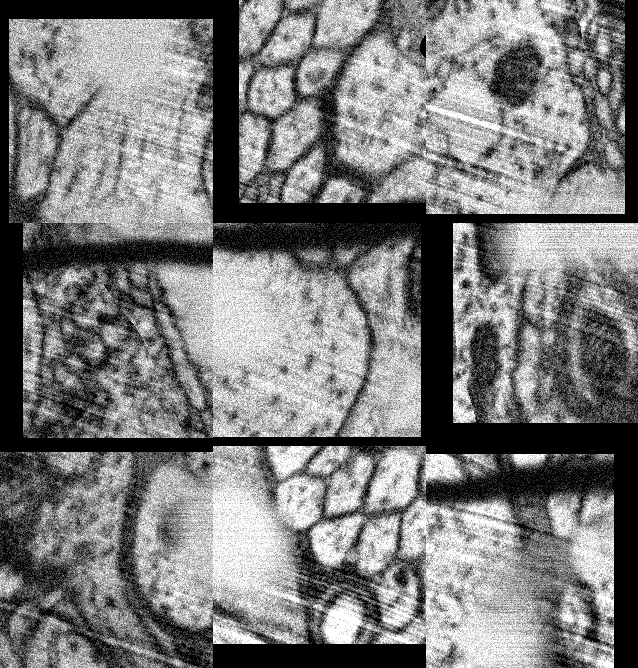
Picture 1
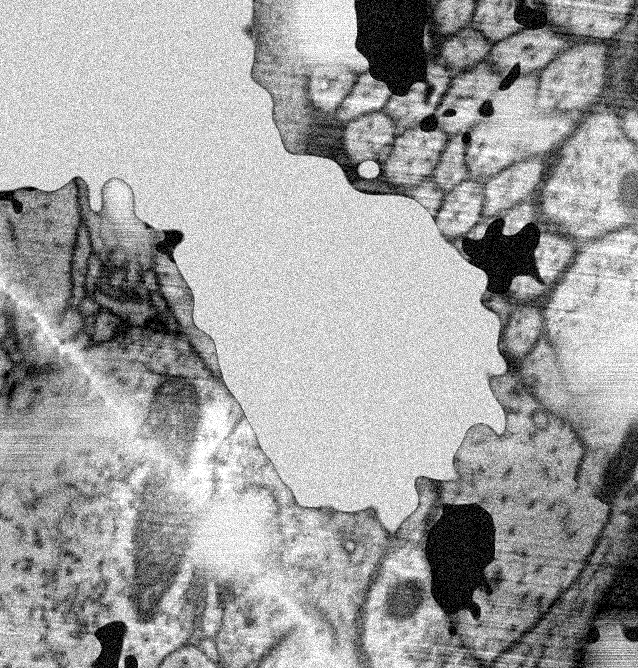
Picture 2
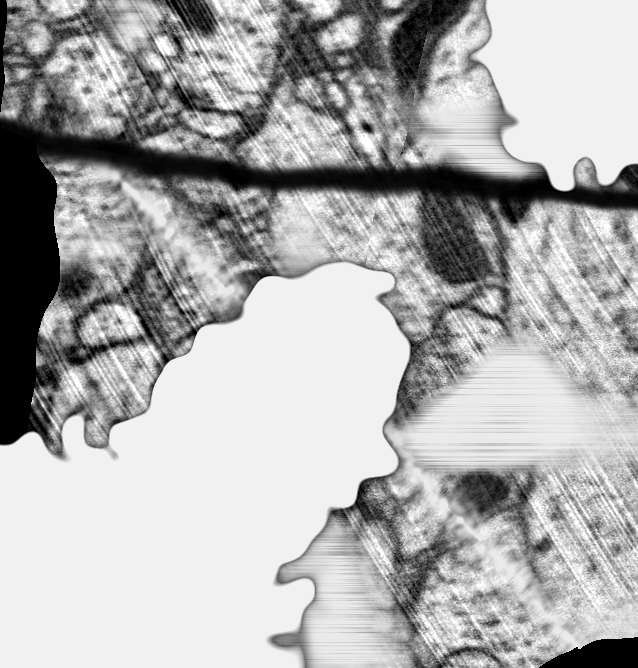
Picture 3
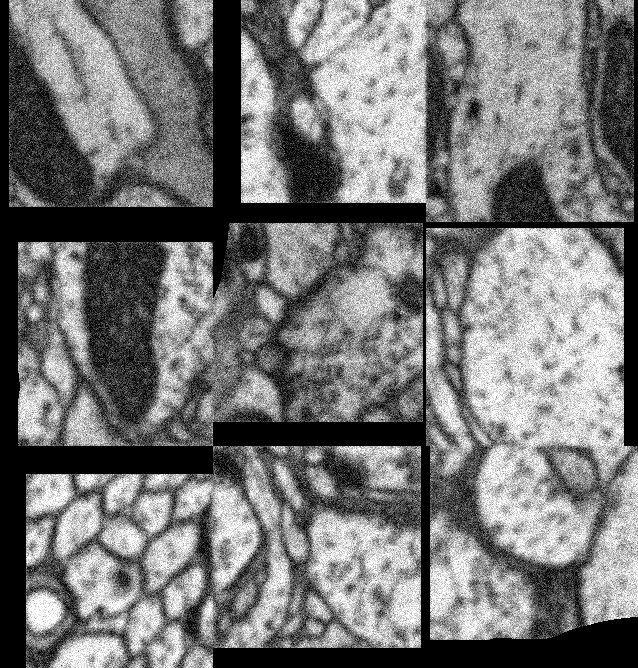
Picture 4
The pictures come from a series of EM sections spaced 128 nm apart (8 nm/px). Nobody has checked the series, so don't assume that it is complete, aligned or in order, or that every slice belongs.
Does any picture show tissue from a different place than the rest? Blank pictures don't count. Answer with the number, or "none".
3

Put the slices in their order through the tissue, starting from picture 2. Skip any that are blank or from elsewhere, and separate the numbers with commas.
2, 1, 4

